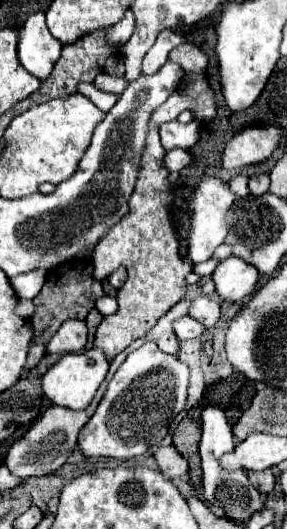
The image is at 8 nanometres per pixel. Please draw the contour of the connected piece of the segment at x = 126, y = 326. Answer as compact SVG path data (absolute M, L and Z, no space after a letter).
M177 89L159 109L153 111L149 121L147 145L139 169L139 181L129 199L129 213L111 229L103 243L99 243L93 251L95 279L107 279L117 267L125 267L129 271L127 285L121 289L121 297L125 299L117 301L119 309L115 315L103 317L95 335L95 347L107 353L109 361L113 361L113 357L117 357L135 339L145 337L155 327L155 323L187 293L185 277L193 271L193 263L187 263L183 261L183 257L179 257L179 237L169 213L169 205L173 203L169 171L163 167L165 149L161 147L157 133L157 127L161 123L177 119L181 111L191 111L193 117L201 123L213 121L217 115L215 93L207 89L203 95L193 99L183 89Z

